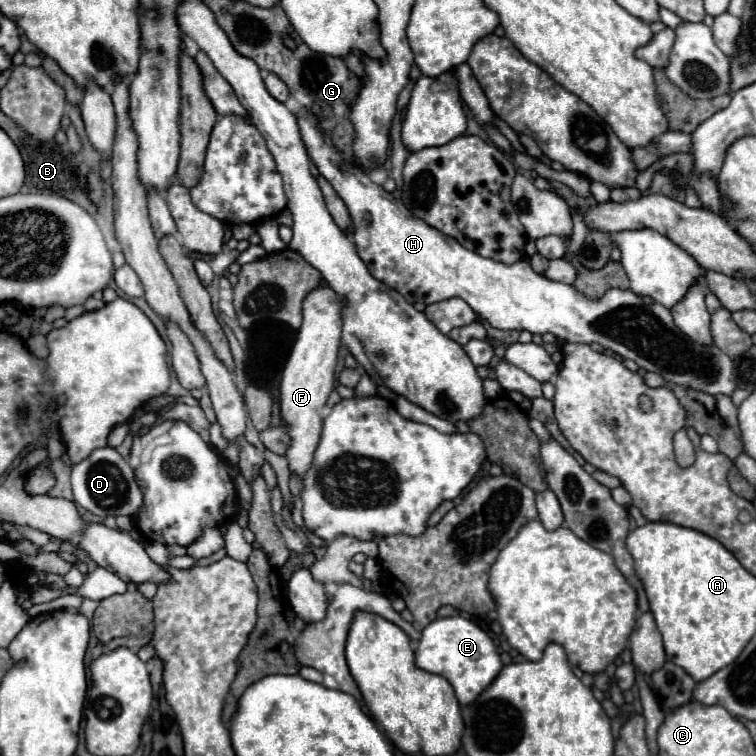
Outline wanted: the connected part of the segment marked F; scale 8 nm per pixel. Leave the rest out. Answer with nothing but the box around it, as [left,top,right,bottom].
[280,280,346,476]

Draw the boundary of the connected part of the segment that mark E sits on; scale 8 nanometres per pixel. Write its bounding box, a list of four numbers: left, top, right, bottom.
[416,616,502,706]

